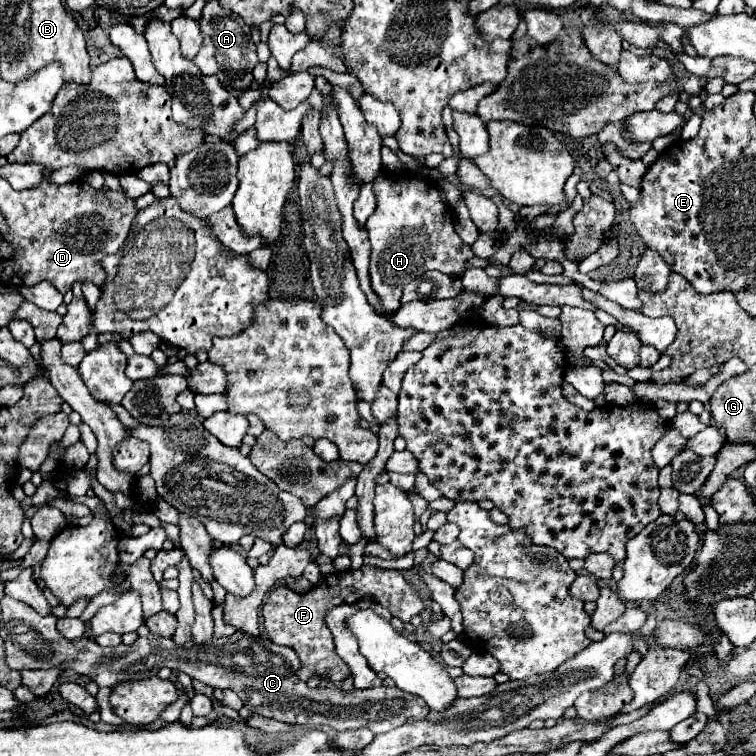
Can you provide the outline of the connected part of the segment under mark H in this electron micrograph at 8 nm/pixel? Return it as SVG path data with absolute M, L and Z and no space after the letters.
M382 169L382 173L374 179L374 193L376 193L376 211L372 213L364 229L372 243L370 255L372 289L382 299L386 311L396 311L400 307L402 285L424 275L428 269L436 269L452 277L462 275L464 263L472 259L474 253L456 235L452 219L446 219L448 205L440 199L440 189L434 181L420 177L416 173L410 175L410 171L402 169L400 171Z

